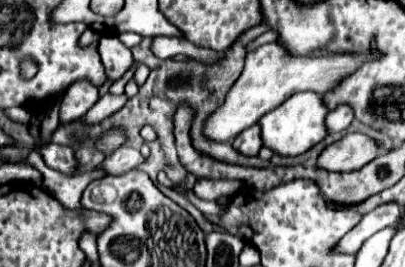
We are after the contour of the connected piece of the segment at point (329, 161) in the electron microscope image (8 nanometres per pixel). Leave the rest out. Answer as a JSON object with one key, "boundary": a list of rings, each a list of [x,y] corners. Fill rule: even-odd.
{"boundary":[[[358,132],[346,134],[342,140],[334,142],[320,154],[316,166],[332,172],[358,170],[370,160],[374,160],[378,156],[378,150],[380,150],[380,144],[374,138]]]}

